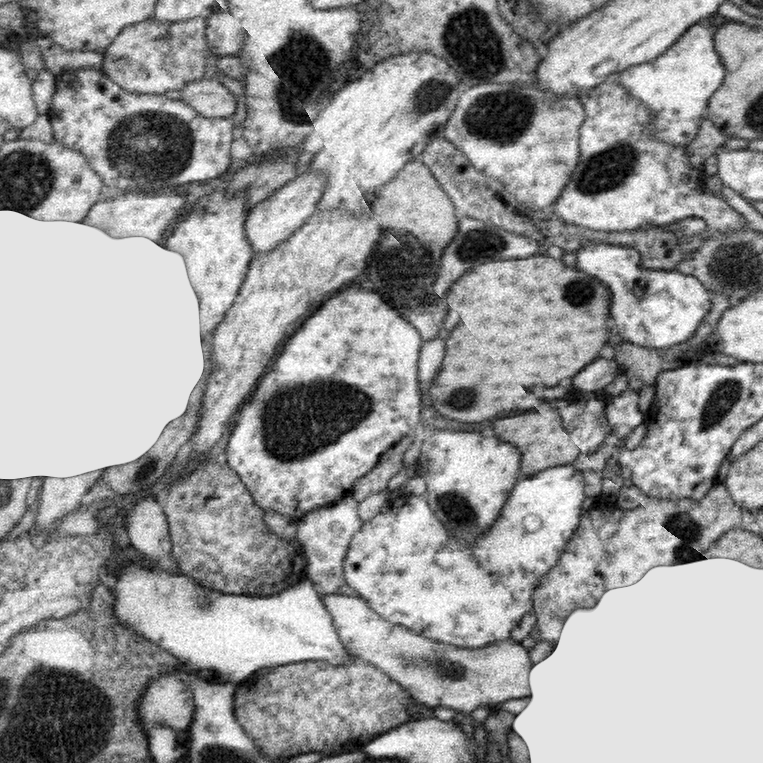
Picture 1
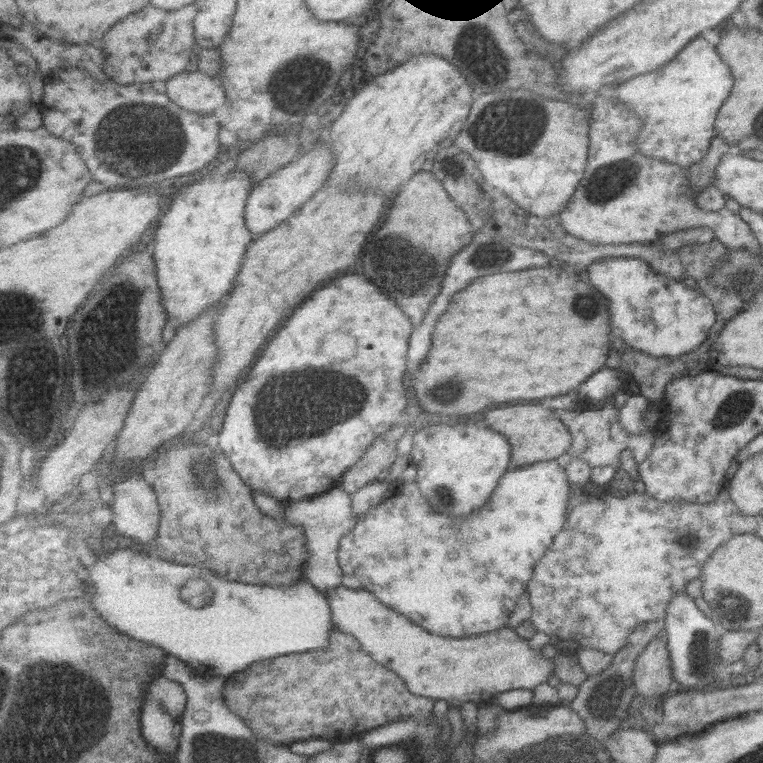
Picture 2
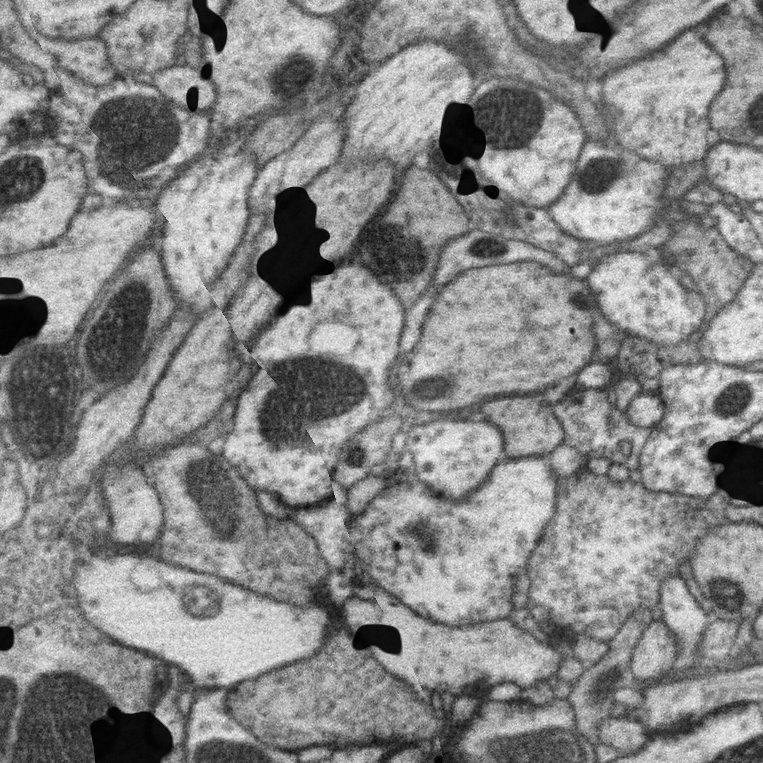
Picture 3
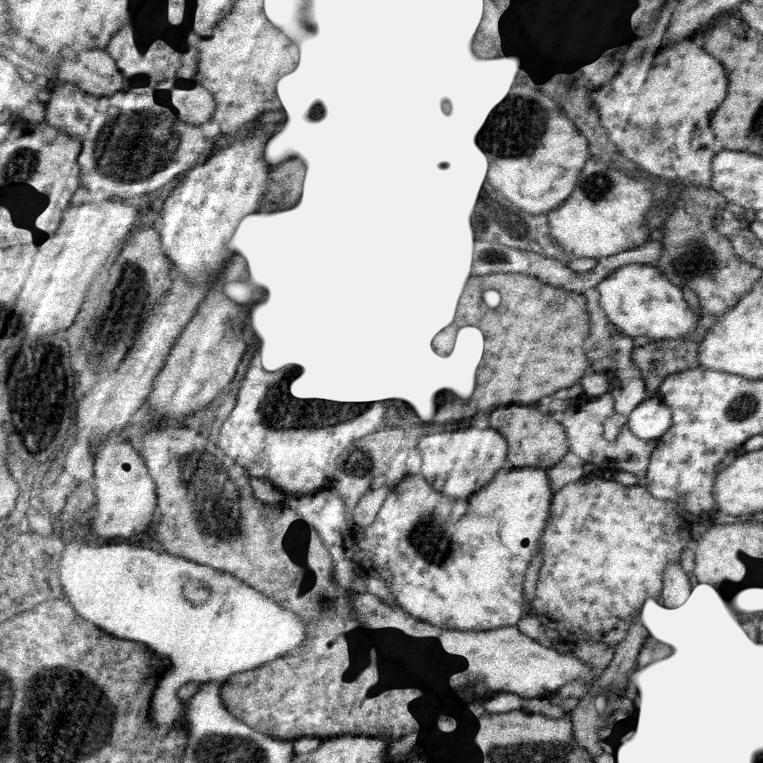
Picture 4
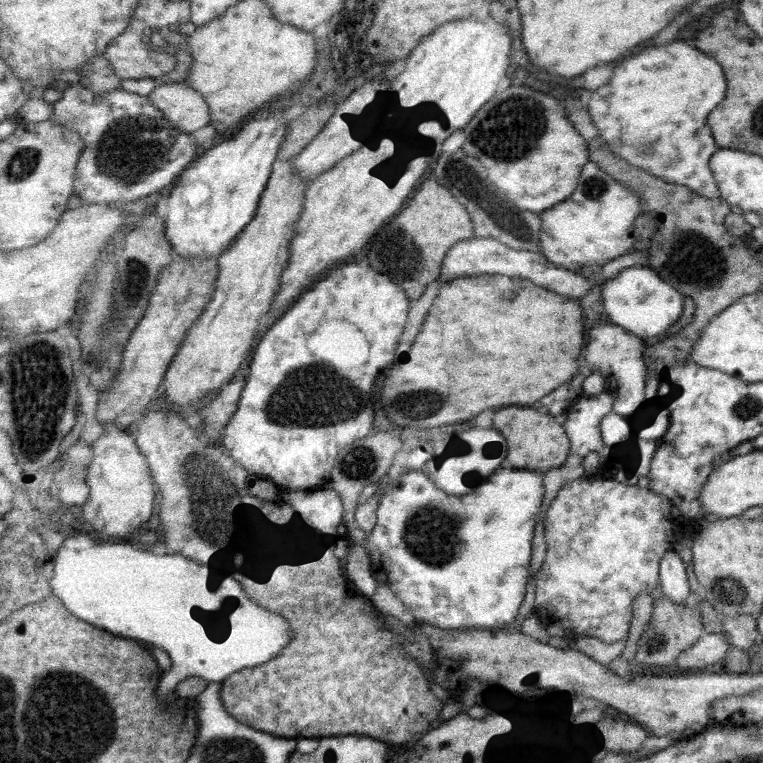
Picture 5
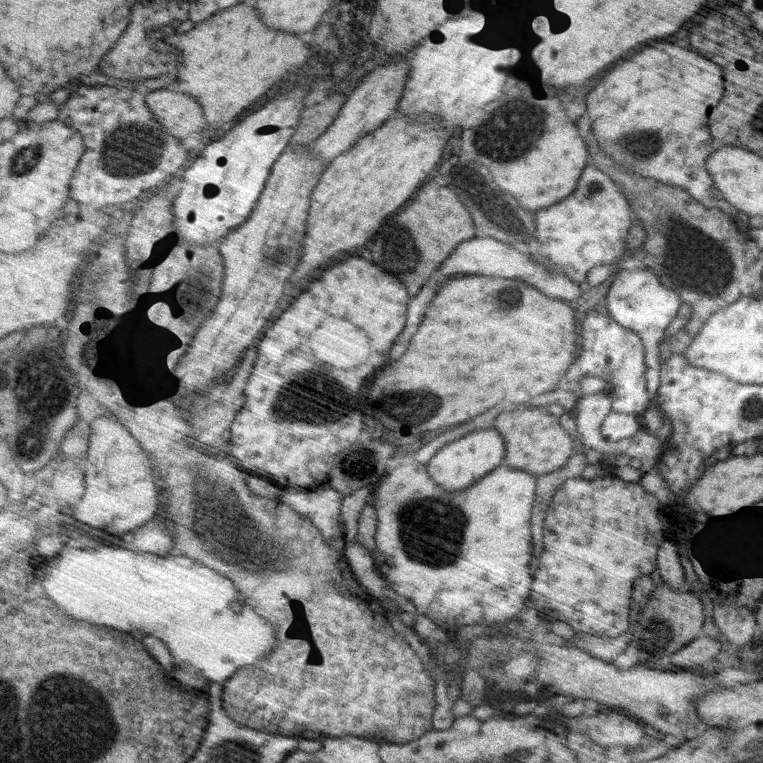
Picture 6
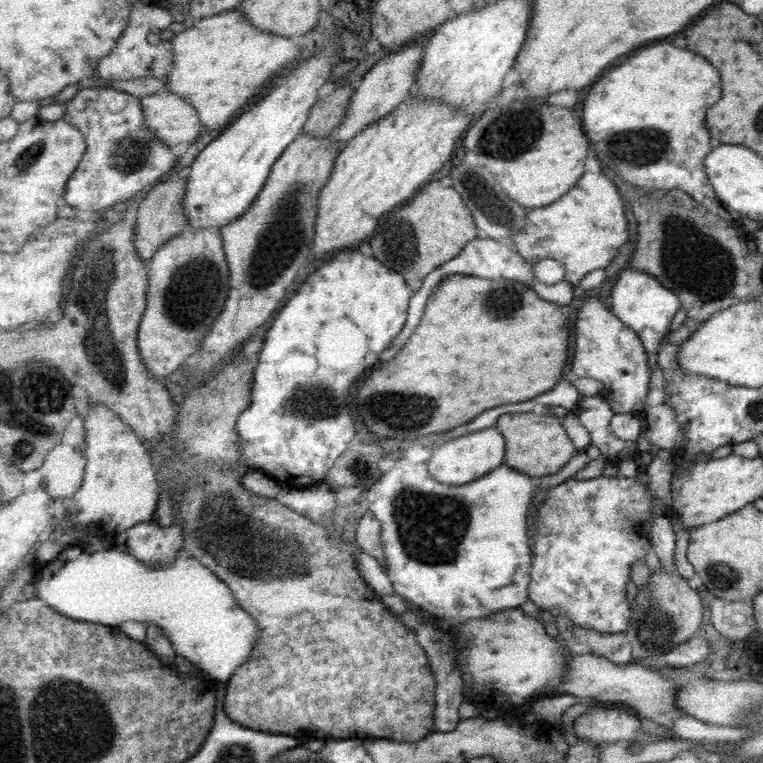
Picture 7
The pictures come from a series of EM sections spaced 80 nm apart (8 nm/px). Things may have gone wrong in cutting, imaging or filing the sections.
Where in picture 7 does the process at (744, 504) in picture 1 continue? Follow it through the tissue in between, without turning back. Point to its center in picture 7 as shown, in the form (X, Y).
(716, 488)

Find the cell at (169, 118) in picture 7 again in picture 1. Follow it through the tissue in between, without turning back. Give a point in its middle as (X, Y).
(211, 99)

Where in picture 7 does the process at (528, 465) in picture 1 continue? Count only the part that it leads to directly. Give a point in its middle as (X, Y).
(538, 446)

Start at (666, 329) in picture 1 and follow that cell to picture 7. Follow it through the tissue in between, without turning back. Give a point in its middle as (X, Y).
(642, 301)

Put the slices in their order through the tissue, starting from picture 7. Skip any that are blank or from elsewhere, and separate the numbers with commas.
7, 6, 5, 4, 3, 2, 1

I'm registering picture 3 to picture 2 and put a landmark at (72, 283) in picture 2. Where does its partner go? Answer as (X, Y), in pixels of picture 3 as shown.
(77, 292)

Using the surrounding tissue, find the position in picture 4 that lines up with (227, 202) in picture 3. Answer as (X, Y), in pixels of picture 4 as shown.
(232, 211)

